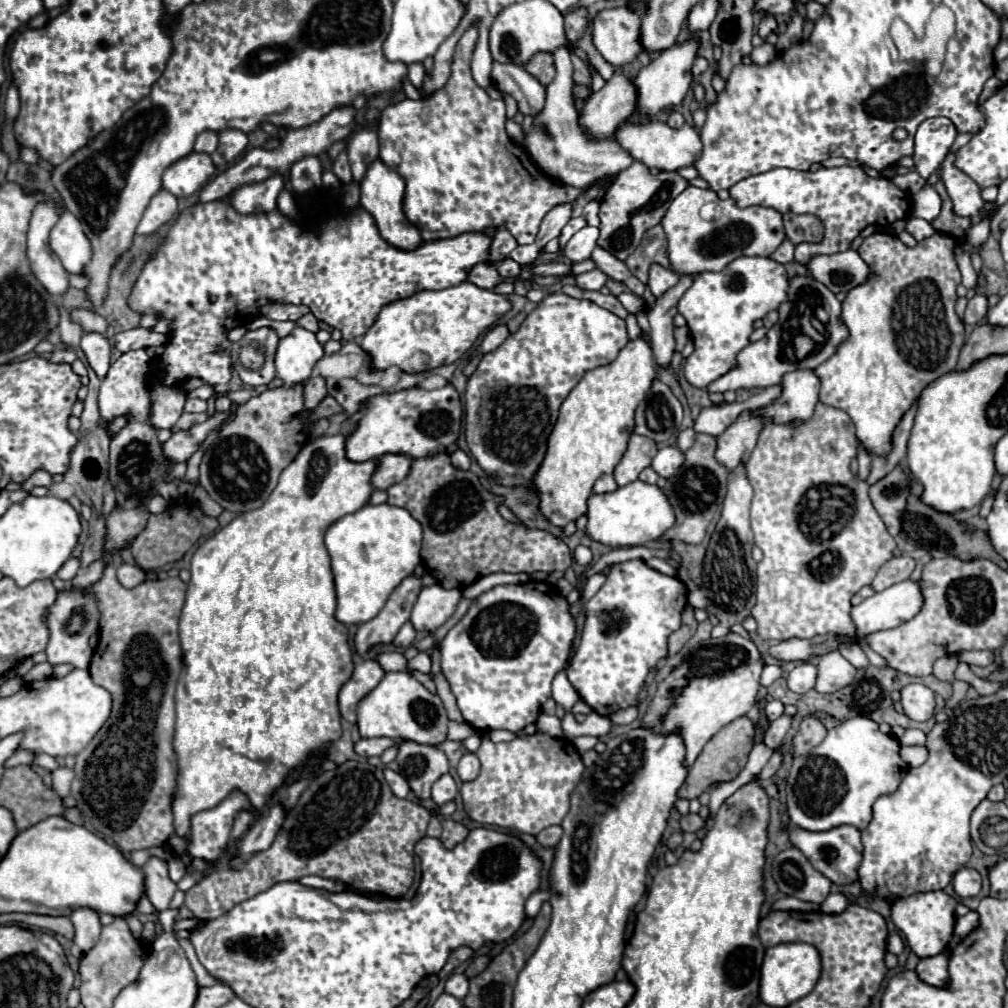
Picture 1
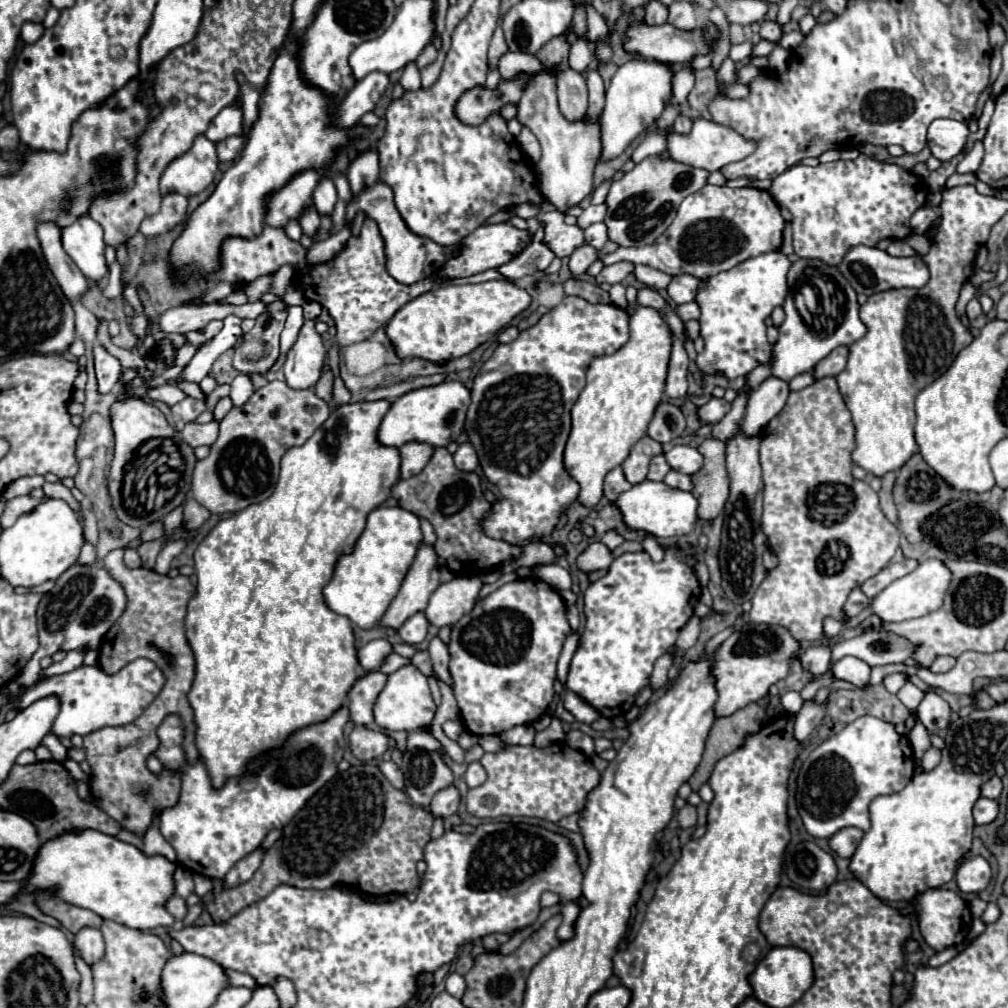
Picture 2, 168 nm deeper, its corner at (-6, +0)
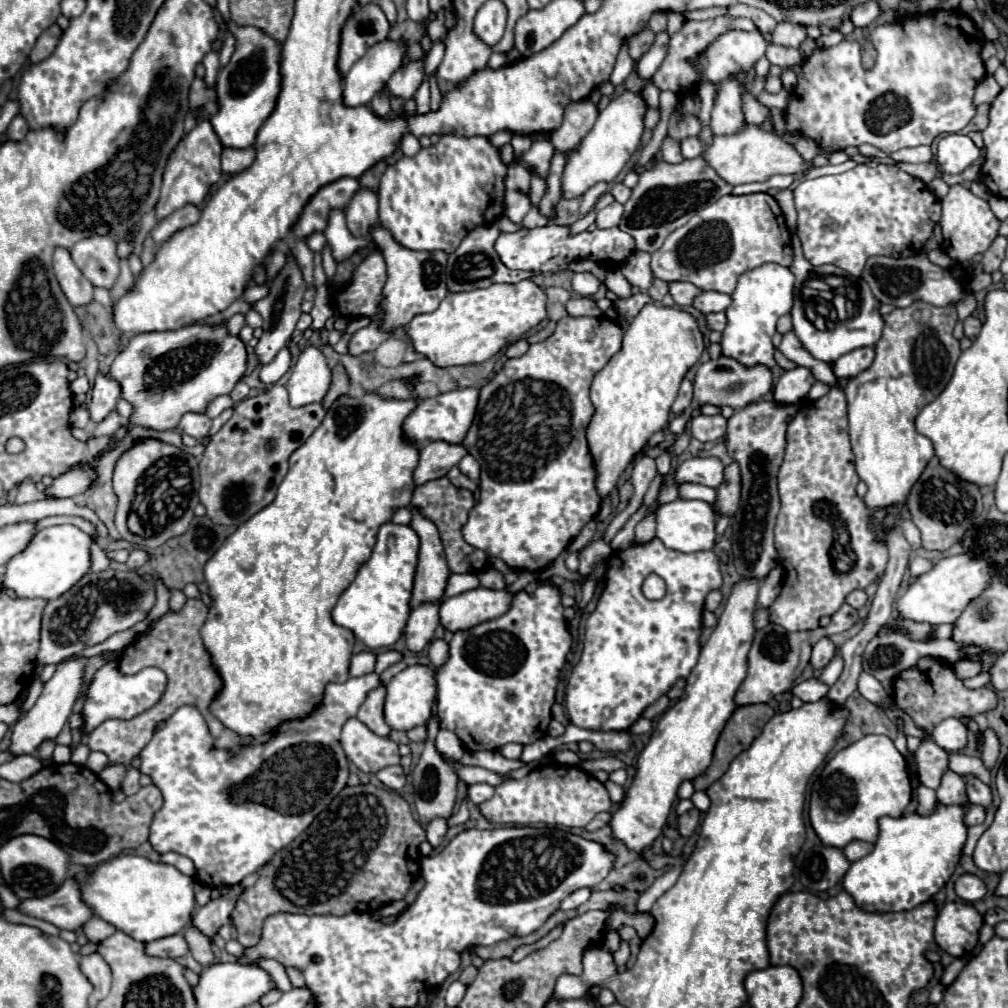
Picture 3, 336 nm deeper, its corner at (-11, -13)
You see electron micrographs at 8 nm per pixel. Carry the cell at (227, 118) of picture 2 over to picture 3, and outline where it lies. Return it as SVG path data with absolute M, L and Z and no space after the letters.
M230 24L230 32L236 36L236 50L230 64L218 72L216 90L222 106L210 118L210 124L224 148L250 148L258 128L274 110L280 92L280 46L252 26Z

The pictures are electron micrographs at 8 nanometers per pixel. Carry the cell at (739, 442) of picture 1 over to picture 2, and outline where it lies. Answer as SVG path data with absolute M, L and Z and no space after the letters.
M771 375L767 377L747 401L745 417L743 417L743 433L745 435L761 435L769 423L787 403L789 397L789 383Z

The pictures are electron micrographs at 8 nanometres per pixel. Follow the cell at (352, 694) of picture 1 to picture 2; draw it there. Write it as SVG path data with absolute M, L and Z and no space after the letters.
M369 671L365 677L357 679L357 683L351 687L347 703L351 711L351 721L357 725L369 725L373 723L373 705L381 689L385 687L387 677L381 675L381 671Z

